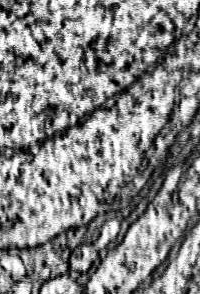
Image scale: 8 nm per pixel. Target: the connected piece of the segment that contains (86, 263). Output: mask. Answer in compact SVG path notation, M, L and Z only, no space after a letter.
M81 244L71 252L69 266L73 272L87 272L93 266L93 262L97 262L97 260L99 260L99 254L97 254L95 246L93 244Z

